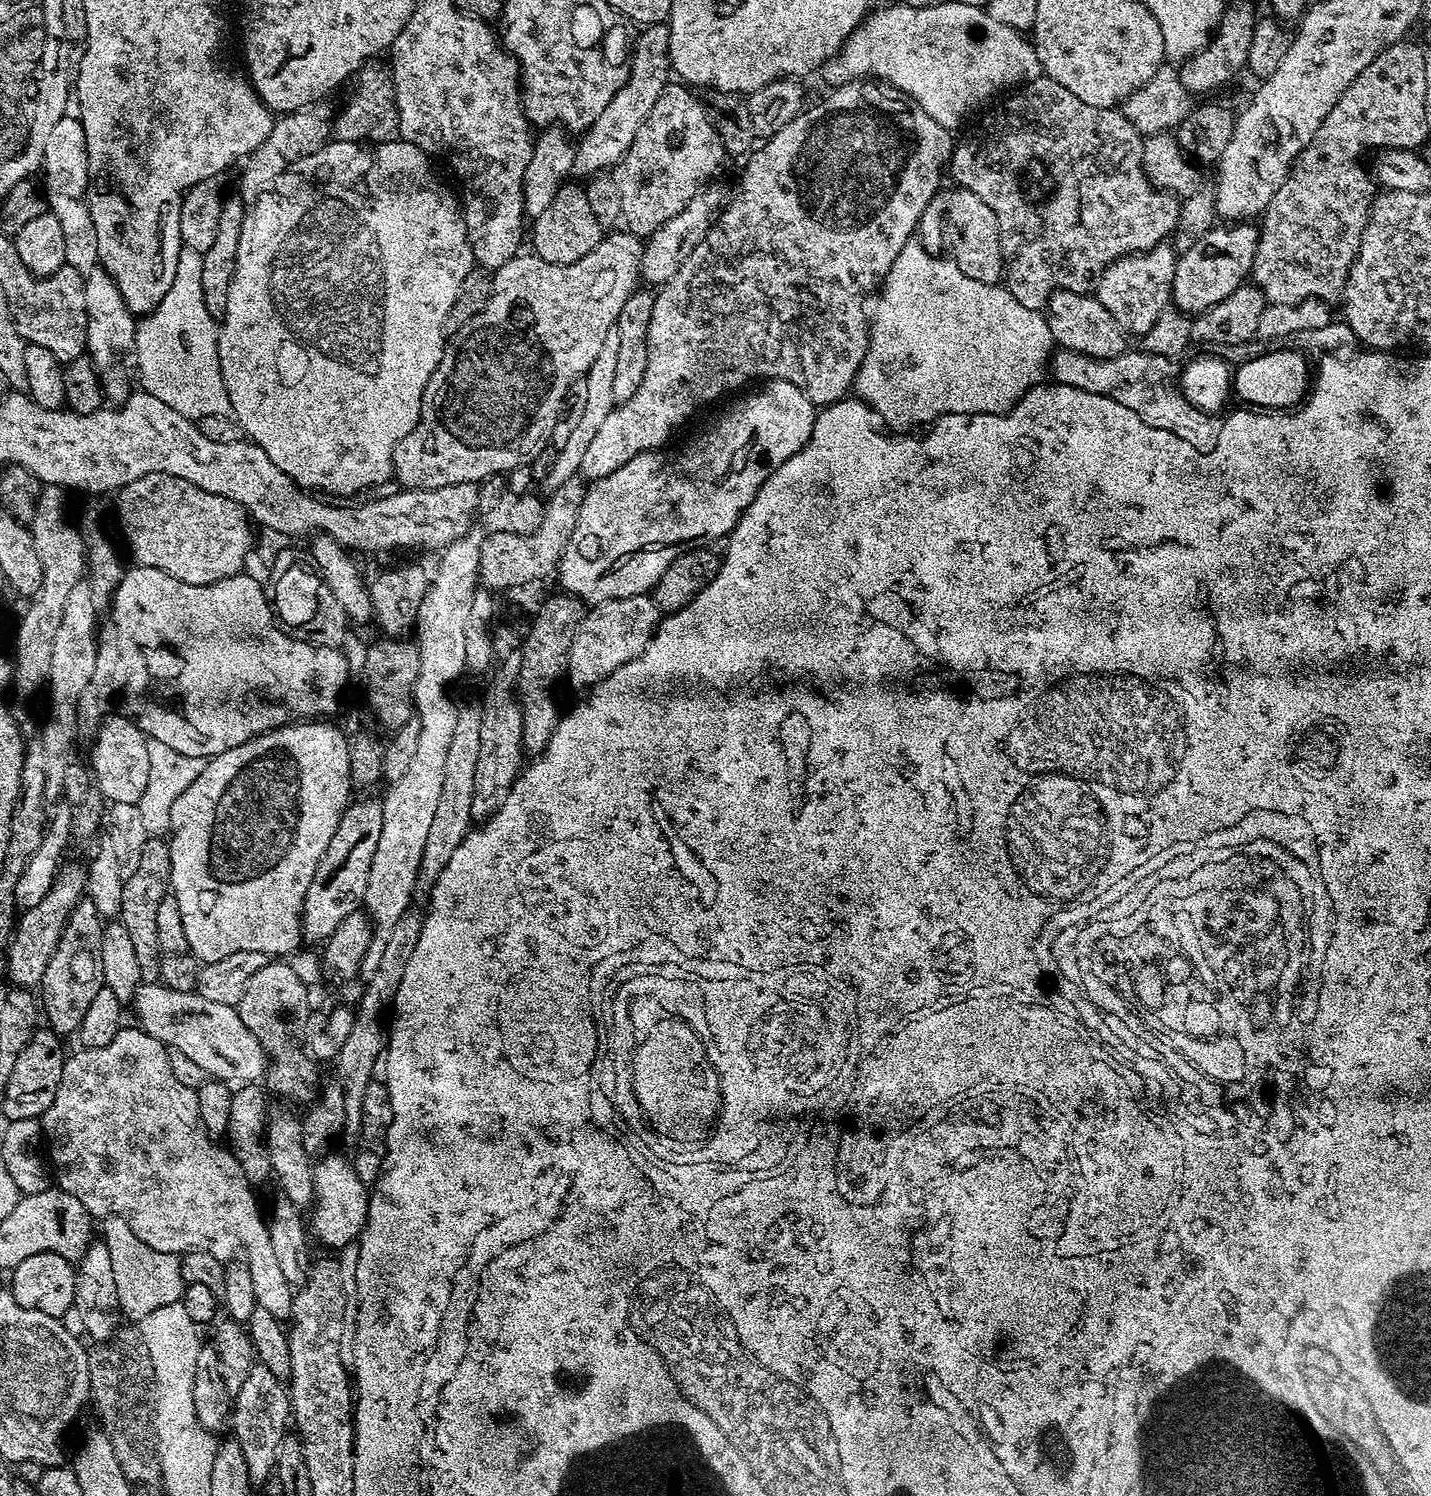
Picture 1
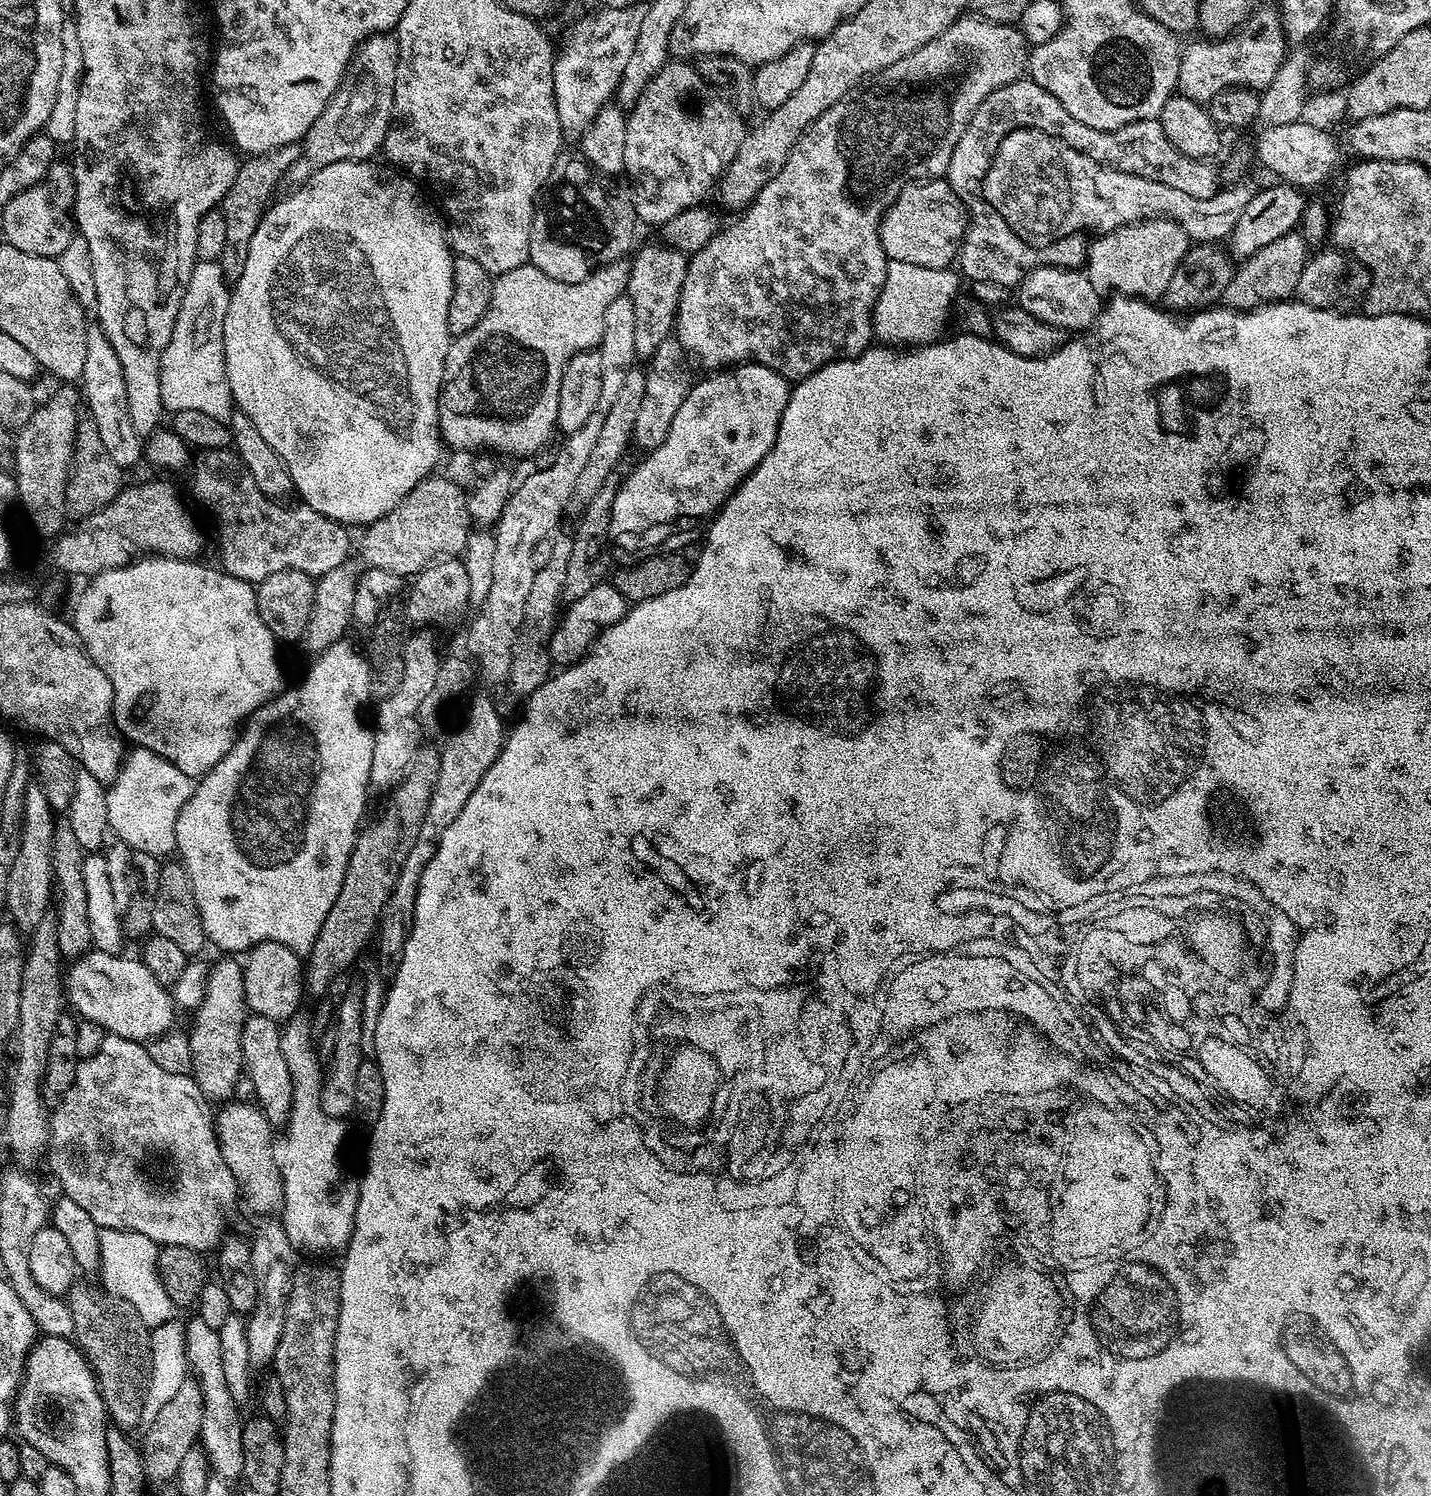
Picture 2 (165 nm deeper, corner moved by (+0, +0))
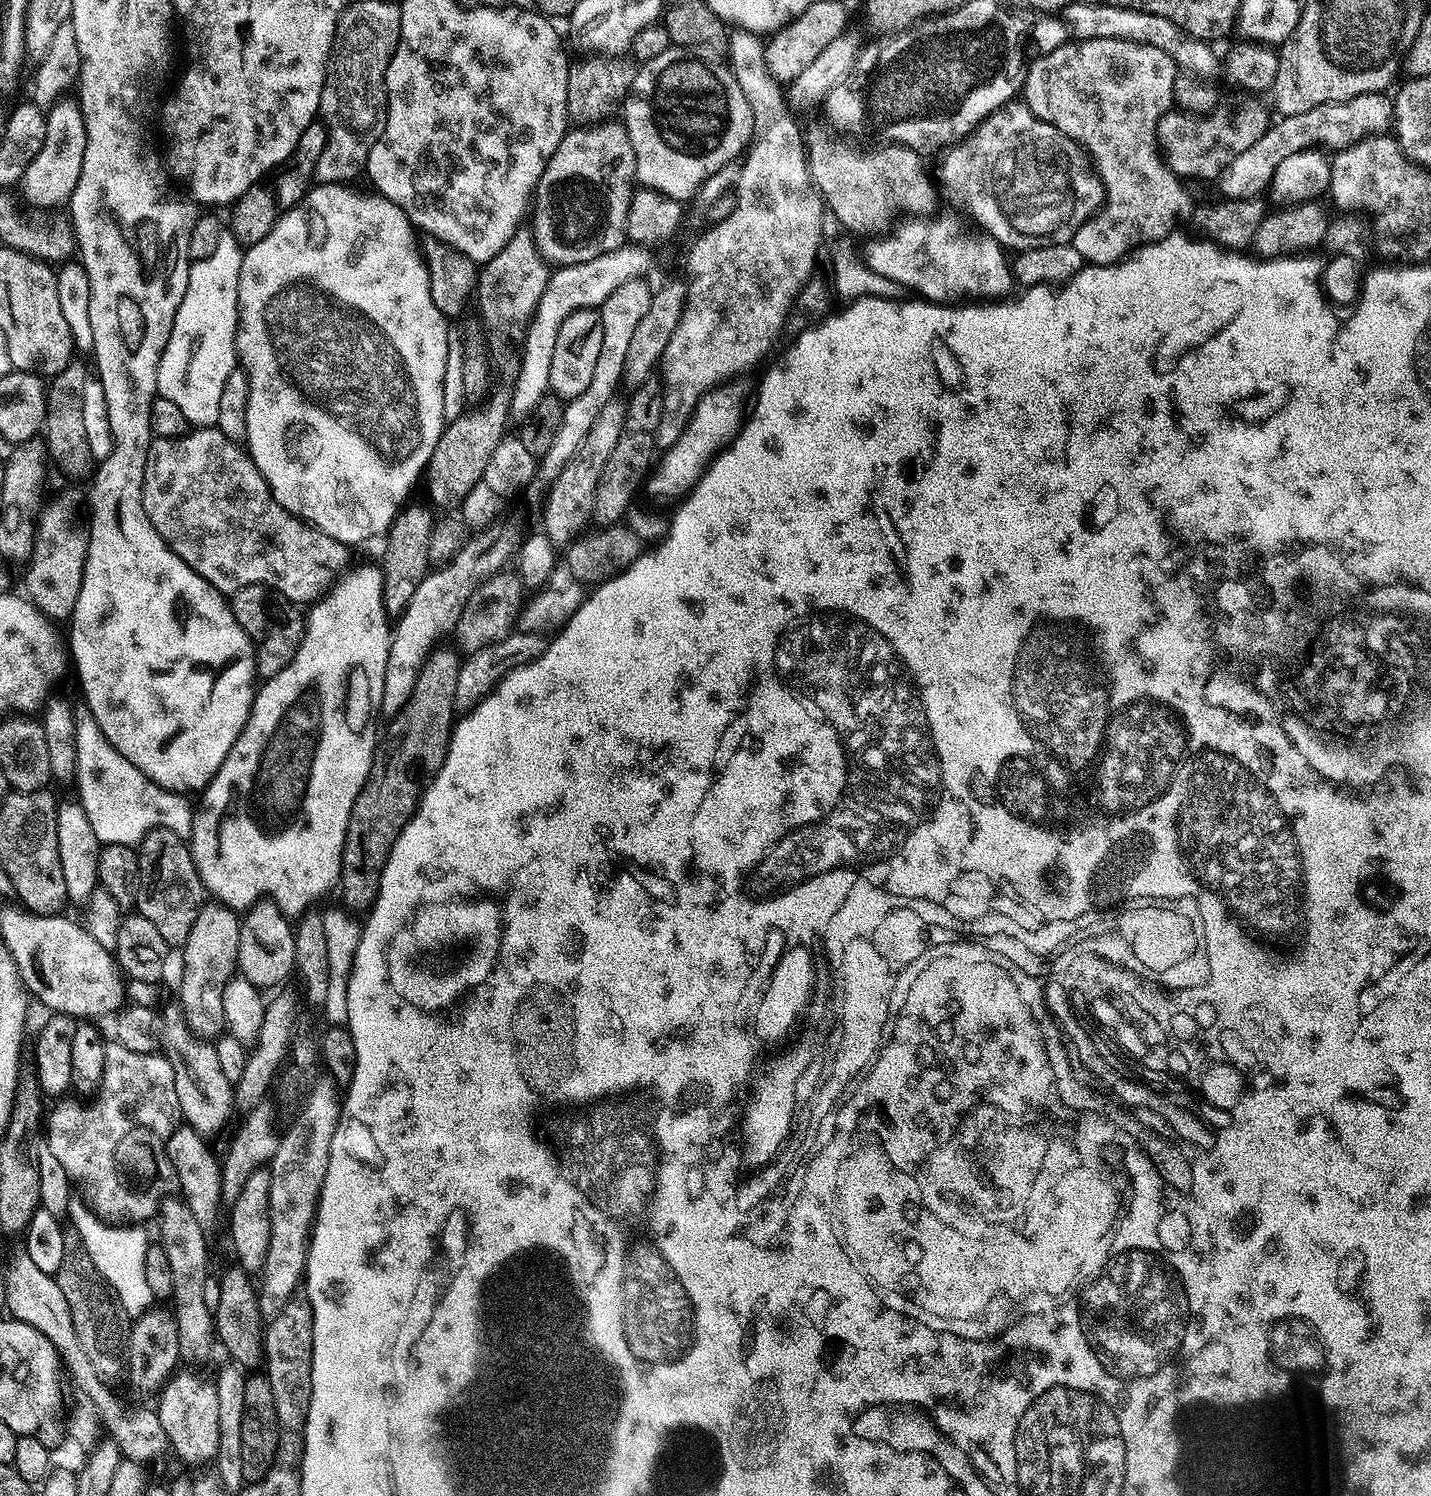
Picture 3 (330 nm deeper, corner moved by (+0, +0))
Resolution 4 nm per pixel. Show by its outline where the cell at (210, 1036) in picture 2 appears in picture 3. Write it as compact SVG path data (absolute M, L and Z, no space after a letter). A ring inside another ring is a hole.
M219 902L205 903L194 926L190 926L190 938L182 945L184 969L180 972L180 1001L178 1007L184 1014L188 1028L201 1040L215 1041L225 1031L222 1014L222 990L237 975L239 930L241 917L233 909Z

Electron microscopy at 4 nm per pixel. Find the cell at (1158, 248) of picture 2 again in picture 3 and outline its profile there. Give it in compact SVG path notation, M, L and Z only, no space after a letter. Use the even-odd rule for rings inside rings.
M1118 38L1066 42L1058 50L1037 57L1024 73L1023 103L1037 120L1054 125L1076 141L1094 161L1096 175L1104 183L1104 203L1074 234L1071 242L1074 250L1088 264L1119 264L1137 249L1173 235L1177 231L1176 223L1187 221L1194 207L1181 177L1172 173L1156 142L1156 123L1174 104L1172 84L1178 75L1174 61L1154 46Z

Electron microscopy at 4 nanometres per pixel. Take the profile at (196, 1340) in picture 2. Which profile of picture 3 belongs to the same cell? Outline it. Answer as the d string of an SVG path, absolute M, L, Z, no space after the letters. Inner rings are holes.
M169 1198L160 1205L159 1243L166 1250L166 1258L170 1258L170 1274L174 1274L174 1290L171 1303L176 1304L174 1317L180 1343L180 1356L184 1360L204 1360L212 1352L214 1346L213 1313L206 1308L205 1283L210 1277L208 1270L208 1240L206 1230L198 1226L198 1218L190 1214L188 1205L181 1199Z

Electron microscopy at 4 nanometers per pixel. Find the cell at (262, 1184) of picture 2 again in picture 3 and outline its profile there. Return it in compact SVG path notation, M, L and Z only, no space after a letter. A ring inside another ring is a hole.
M179 1007L163 1009L164 1033L160 1039L162 1054L174 1070L174 1090L183 1123L199 1136L213 1138L232 1120L232 1108L237 1107L234 1086L222 1074L215 1043L201 1040L193 1034Z

